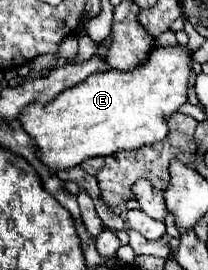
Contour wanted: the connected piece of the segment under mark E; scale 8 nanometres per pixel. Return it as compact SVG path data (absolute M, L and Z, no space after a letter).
M157 46L151 50L147 62L137 70L133 72L109 70L97 76L89 76L85 82L57 94L47 104L25 106L25 110L21 110L19 122L21 128L35 142L37 158L53 172L67 170L95 156L109 156L121 150L133 150L163 140L169 130L167 128L169 116L177 112L181 104L187 102L189 74L191 74L191 52L187 52L183 46L171 46L171 48Z

